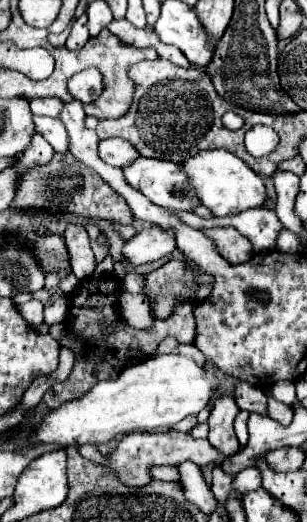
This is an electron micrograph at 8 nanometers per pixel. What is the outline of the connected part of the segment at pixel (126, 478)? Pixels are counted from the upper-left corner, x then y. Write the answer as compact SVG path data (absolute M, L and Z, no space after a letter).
M169 427L165 433L131 433L125 435L119 445L105 455L103 467L107 467L121 483L127 487L145 487L151 483L151 467L161 465L179 465L183 461L193 461L199 467L205 467L209 463L223 461L223 455L219 455L207 439L195 439L189 433L175 431Z

